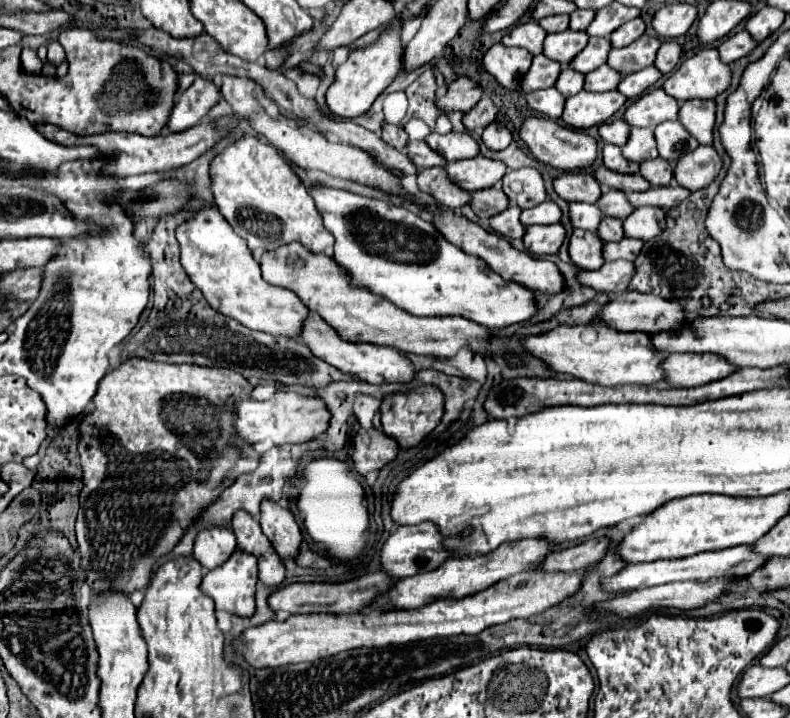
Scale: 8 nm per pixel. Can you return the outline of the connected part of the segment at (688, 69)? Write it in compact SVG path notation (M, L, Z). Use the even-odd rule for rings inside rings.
M704 48L692 58L684 60L676 72L672 72L662 88L678 102L692 98L716 98L722 94L732 80L732 72L718 60L714 48Z

